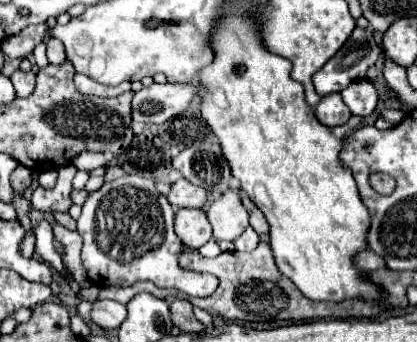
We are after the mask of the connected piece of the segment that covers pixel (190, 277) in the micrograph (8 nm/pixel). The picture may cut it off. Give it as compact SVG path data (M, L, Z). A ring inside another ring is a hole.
M124 175L90 193L82 205L78 233L84 239L82 263L96 285L130 287L136 281L152 281L156 287L184 291L192 297L208 297L218 287L214 275L188 271L178 265L182 241L174 233L174 209L156 191L152 179ZM136 215L144 219L136 219Z

